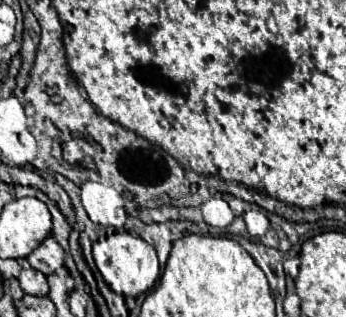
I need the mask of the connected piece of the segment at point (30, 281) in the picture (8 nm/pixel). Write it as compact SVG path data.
M29 268L29 270L23 270L19 274L19 282L21 282L21 288L25 294L31 294L31 296L45 296L49 292L49 286L47 286L47 280L41 272Z

